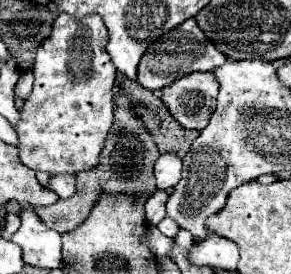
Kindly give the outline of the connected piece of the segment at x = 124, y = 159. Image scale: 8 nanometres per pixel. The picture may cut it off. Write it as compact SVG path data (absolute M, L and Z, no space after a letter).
M118 89L116 95L116 109L114 109L114 125L108 133L106 139L106 147L100 155L100 165L88 171L82 171L77 175L77 192L70 199L58 199L54 205L48 207L38 207L34 209L36 215L40 217L40 221L44 221L44 225L48 225L50 229L58 231L58 233L66 233L76 229L78 225L84 223L84 219L88 217L88 213L94 207L94 201L98 201L100 193L138 193L138 195L150 195L150 191L156 191L156 183L154 183L154 163L158 159L158 147L152 139L152 135L148 133L146 125L134 115L132 111L132 101L128 99L128 95Z

